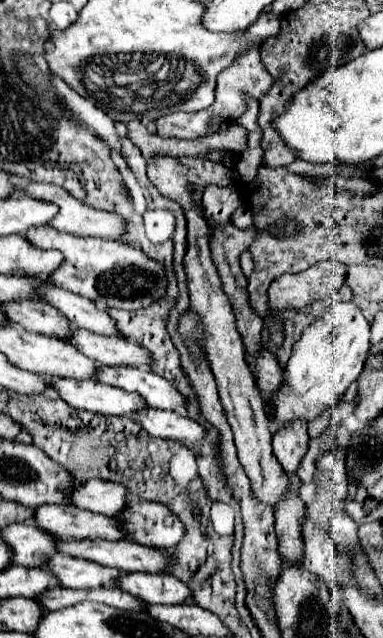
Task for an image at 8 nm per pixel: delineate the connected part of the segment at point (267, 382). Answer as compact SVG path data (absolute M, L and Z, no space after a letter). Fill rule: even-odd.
M261 347L253 355L245 353L245 361L247 361L247 367L251 369L251 373L255 377L257 389L265 397L269 397L281 385L281 377L283 377L283 369L277 365L275 355Z

